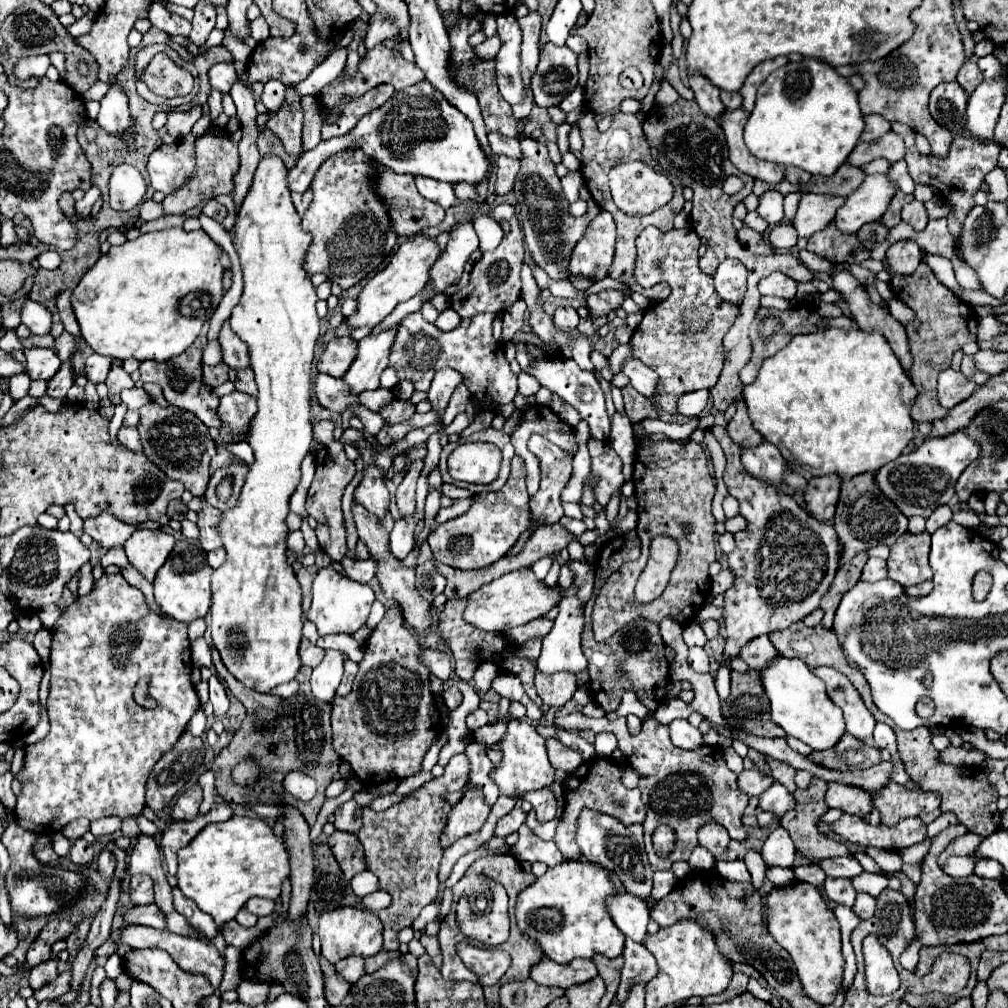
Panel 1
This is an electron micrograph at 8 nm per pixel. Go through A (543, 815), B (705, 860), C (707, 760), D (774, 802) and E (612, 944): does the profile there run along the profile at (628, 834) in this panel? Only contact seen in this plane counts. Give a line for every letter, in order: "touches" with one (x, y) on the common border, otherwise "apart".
A: apart
B: apart
C: touches (645, 849)
D: apart
E: touches (597, 863)

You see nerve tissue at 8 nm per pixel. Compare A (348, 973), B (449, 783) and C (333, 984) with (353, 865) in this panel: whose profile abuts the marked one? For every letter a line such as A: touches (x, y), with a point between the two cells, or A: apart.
A: apart
B: touches (363, 849)
C: apart

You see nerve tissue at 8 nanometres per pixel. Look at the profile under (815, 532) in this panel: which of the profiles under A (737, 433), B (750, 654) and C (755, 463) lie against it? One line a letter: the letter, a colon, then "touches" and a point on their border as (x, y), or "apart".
A: touches (732, 439)
B: touches (751, 641)
C: touches (751, 473)

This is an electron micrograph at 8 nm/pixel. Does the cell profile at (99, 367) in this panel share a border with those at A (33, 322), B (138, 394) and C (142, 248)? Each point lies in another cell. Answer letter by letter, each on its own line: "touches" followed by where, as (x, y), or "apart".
A: apart
B: apart
C: touches (104, 355)

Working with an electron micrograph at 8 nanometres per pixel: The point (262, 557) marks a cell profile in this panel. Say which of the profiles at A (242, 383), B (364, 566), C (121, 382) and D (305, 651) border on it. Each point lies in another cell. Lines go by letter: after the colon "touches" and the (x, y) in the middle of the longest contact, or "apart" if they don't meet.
A: touches (255, 381)
B: apart
C: apart
D: touches (298, 652)

